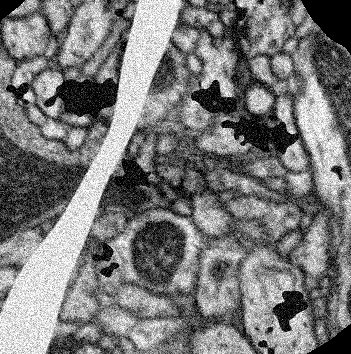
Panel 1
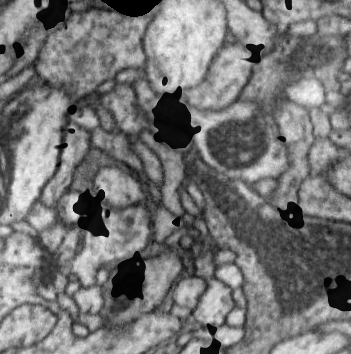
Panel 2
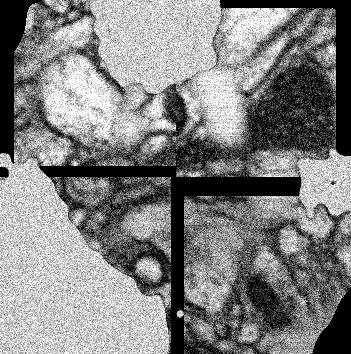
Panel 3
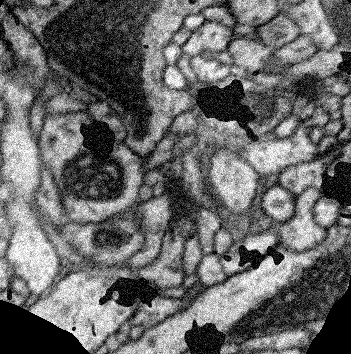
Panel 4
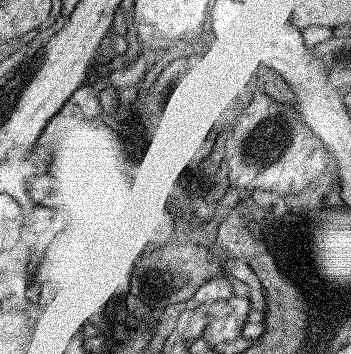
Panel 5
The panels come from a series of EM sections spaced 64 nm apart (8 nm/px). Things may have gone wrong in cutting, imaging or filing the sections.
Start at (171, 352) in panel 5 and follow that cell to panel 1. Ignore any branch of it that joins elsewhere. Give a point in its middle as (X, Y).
(57, 10)

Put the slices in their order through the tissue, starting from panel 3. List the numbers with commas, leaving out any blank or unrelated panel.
3, 2, 1, 4, 5

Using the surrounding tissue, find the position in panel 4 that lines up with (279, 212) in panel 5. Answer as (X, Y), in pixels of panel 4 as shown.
(109, 105)

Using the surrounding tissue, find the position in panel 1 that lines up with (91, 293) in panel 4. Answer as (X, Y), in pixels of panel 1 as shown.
(266, 305)

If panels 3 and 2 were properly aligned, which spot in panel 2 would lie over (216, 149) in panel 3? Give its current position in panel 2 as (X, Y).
(233, 209)

